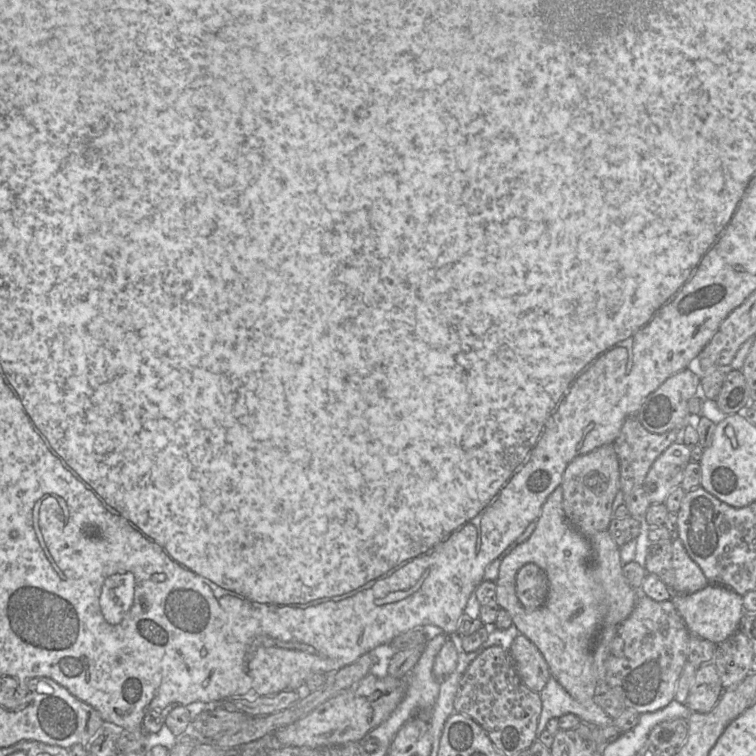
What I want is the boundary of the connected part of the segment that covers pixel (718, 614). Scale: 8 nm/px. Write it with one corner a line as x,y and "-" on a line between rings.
708,584
702,590
692,594
673,594
671,601
691,635
715,644
720,644
738,631
745,614
743,596
719,585

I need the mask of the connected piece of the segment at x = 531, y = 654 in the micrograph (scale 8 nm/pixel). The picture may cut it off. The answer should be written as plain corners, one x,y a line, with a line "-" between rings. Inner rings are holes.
520,633
513,640
509,654
523,684
534,692
541,692
551,677
551,672
535,644

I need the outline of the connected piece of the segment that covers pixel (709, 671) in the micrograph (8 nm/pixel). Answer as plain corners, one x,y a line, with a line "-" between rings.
706,663
697,669
686,705
691,712
708,713
717,705
723,691
717,667

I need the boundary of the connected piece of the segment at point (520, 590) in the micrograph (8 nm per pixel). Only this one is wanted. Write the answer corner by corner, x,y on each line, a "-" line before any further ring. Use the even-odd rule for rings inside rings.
534,563
524,565
516,574
515,591
525,609
540,608
549,592
549,581
545,572

